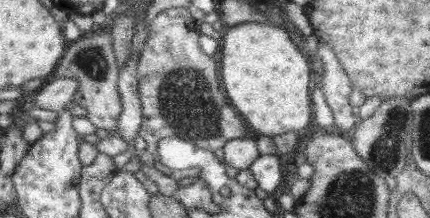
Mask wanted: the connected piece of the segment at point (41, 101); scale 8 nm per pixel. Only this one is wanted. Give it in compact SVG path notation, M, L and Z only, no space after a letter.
M57 76L52 82L44 82L33 102L36 107L60 113L73 101L77 88L79 81L73 76Z

